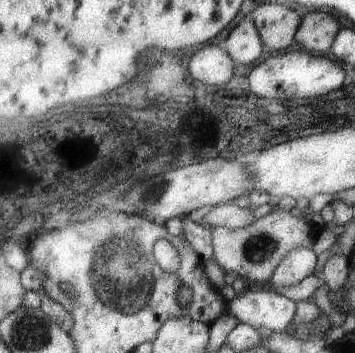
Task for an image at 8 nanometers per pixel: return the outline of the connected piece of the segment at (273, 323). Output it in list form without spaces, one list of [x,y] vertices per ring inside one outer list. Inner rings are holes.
[[[254,285],[229,301],[232,315],[238,322],[254,328],[268,328],[272,332],[282,332],[290,325],[296,315],[296,303],[269,286]]]

